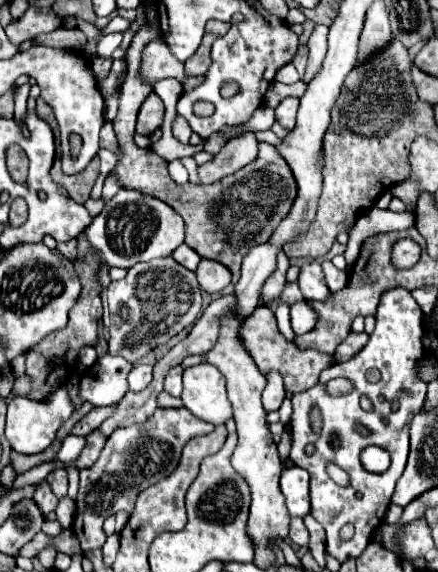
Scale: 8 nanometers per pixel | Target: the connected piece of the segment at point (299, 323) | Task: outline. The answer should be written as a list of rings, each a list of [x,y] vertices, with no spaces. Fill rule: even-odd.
[[[300,301],[290,307],[290,321],[292,321],[292,329],[296,329],[296,333],[306,333],[314,327],[316,317],[314,317],[310,305],[306,301]]]

